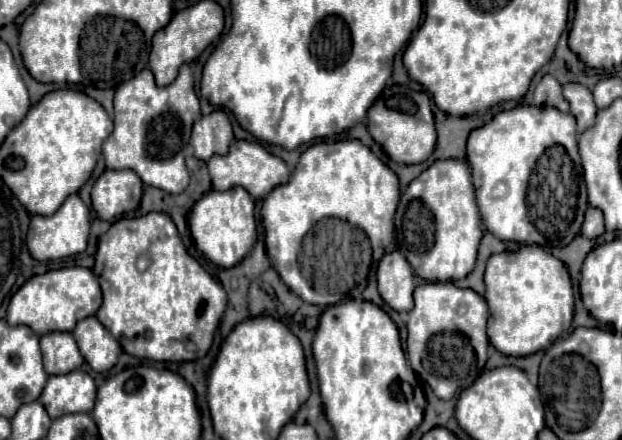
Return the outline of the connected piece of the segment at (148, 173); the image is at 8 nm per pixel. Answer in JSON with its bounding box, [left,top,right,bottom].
[102,64,200,194]

